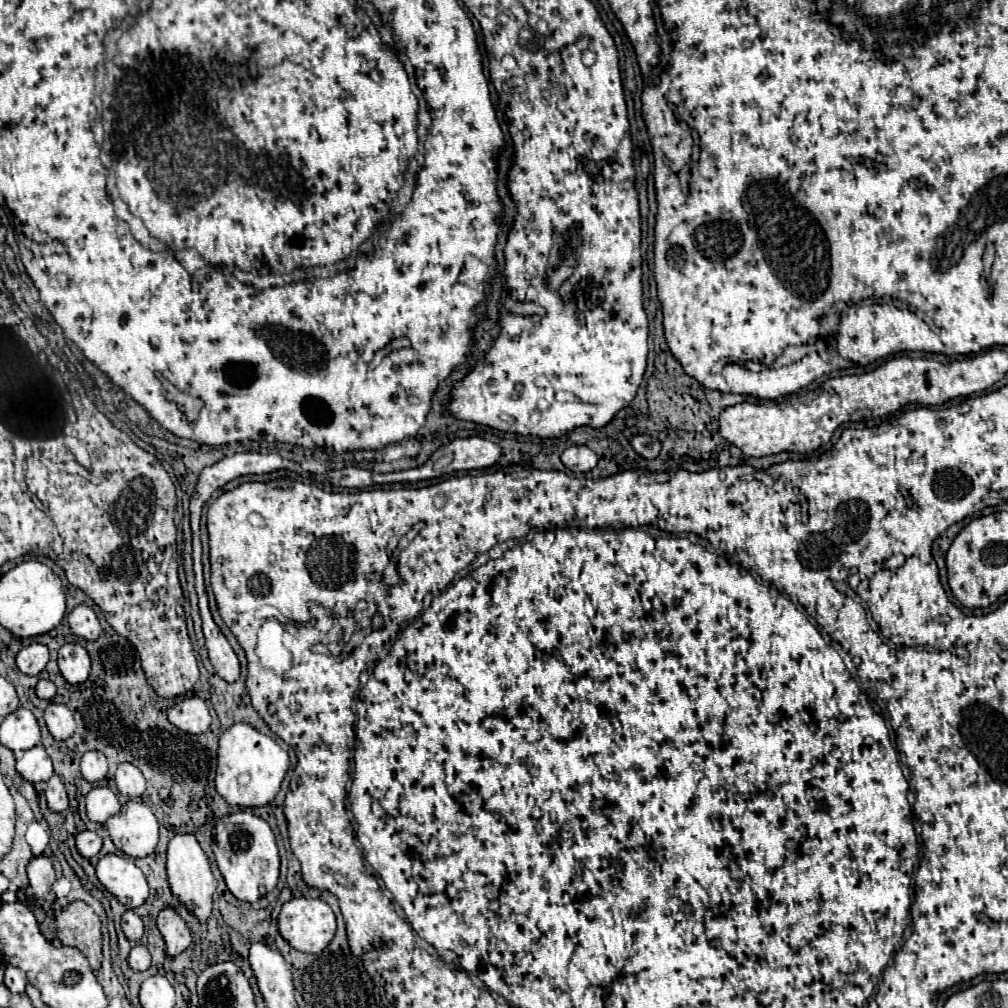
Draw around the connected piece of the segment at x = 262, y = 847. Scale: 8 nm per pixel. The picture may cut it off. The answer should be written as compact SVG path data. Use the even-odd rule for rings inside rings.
M251 810L233 812L215 826L213 854L217 866L225 878L227 888L237 900L257 902L261 896L271 892L279 880L279 850L271 826Z

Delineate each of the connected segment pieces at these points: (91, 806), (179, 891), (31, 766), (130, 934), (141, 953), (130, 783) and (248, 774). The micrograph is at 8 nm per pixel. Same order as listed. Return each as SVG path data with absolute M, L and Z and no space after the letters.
M97 786L87 794L87 816L91 822L103 824L121 808L115 792L107 786Z
M175 834L167 846L167 876L171 892L189 906L189 910L199 918L199 922L205 922L211 916L213 908L213 894L217 888L217 880L211 872L211 864L199 846L197 838L193 834Z
M39 744L23 752L23 756L17 760L17 772L31 784L47 782L53 776L53 764L45 748Z
M127 910L123 914L123 920L121 920L121 930L123 930L123 934L129 940L137 942L143 936L143 922L141 922L141 918L133 910Z
M135 944L129 952L129 958L127 958L129 966L135 970L135 972L141 972L141 970L147 970L151 966L151 954L145 946L141 944Z
M131 762L119 764L117 774L115 774L115 784L123 796L139 798L145 794L145 778L143 778L141 770L137 766L133 766Z
M239 722L223 732L217 752L215 788L231 806L253 808L273 802L289 770L289 754L273 738L255 730L251 724Z

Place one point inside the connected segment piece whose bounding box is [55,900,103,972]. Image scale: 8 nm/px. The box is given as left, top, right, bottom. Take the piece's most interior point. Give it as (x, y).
(78, 925)

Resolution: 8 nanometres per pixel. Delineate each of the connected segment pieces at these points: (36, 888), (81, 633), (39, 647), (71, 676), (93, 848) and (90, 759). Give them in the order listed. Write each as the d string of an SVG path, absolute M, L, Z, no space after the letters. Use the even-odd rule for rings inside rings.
M43 854L33 856L29 866L27 866L27 876L29 876L29 886L31 886L37 900L41 900L41 902L55 900L55 892L53 892L55 868L47 856L43 856Z
M77 606L69 614L69 626L71 632L83 640L93 640L101 634L101 626L97 620L97 614L89 606Z
M33 642L19 650L17 654L17 666L21 672L37 676L49 662L49 648L41 642Z
M69 642L59 650L59 670L69 684L81 684L91 674L91 658L79 642Z
M85 830L85 832L77 834L77 850L79 850L81 856L93 858L93 856L99 854L101 846L103 846L103 838L97 832Z
M97 750L85 752L85 756L81 758L81 774L87 782L101 782L107 776L107 758Z

